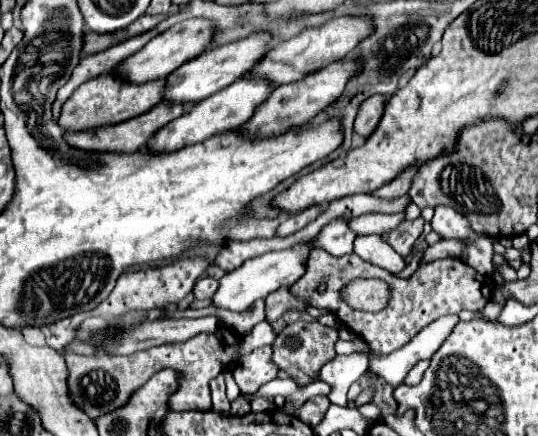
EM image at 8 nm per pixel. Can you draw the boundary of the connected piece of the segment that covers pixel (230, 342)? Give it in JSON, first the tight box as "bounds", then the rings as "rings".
{"bounds":[66,327,242,419],"rings":[[[226,327],[218,329],[216,333],[200,333],[184,343],[176,345],[160,345],[146,351],[132,353],[128,357],[84,357],[78,353],[68,351],[66,363],[70,369],[68,385],[72,389],[72,399],[80,405],[92,419],[110,413],[112,409],[124,405],[130,393],[134,393],[140,385],[144,385],[154,373],[164,367],[182,371],[180,373],[180,389],[172,395],[172,409],[174,411],[188,411],[188,409],[202,409],[210,407],[210,387],[208,383],[228,367],[228,361],[234,357],[236,349],[240,347],[242,339],[228,331]]]}

